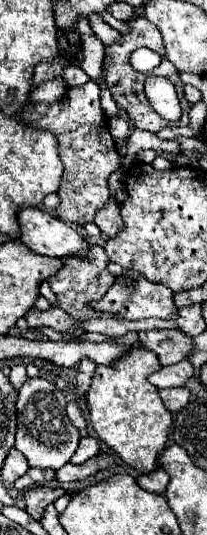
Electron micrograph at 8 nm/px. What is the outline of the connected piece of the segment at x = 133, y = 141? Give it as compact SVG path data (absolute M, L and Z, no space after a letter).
M133 129L129 135L129 143L127 143L129 155L135 157L141 149L153 149L153 151L165 151L165 153L179 153L179 143L177 141L163 141L159 139L155 133L149 131L141 131L141 129Z

